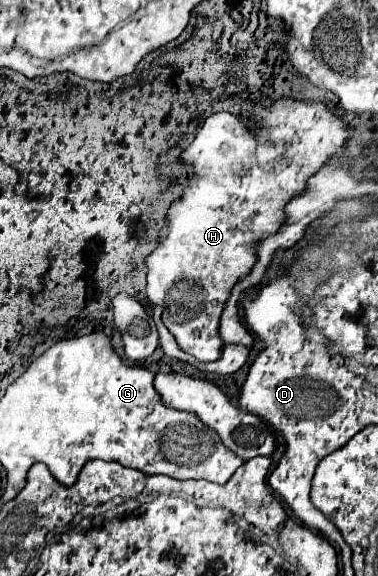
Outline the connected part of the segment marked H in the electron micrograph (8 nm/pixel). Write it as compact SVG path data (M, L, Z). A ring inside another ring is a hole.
M293 99L285 101L287 103L277 101L273 105L275 111L263 109L261 105L257 107L255 119L259 121L259 130L254 134L247 131L247 127L231 113L215 113L205 119L205 125L197 133L195 141L181 155L183 161L195 167L195 175L185 187L183 197L177 199L169 209L167 239L161 243L159 251L153 251L147 257L147 299L153 305L163 307L163 323L173 333L179 349L197 357L199 361L215 361L219 357L219 351L223 347L217 331L219 317L225 301L229 299L231 287L237 283L239 277L249 273L249 269L257 261L253 253L253 241L267 237L281 225L285 203L295 193L301 193L305 189L307 177L315 175L326 166L329 155L341 149L347 139L347 125L341 123L325 105L301 103Z

